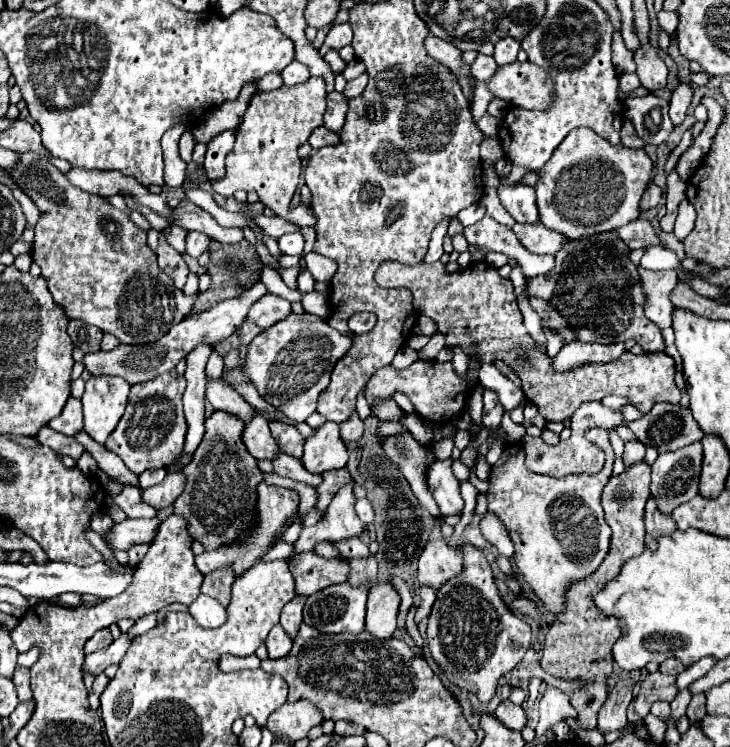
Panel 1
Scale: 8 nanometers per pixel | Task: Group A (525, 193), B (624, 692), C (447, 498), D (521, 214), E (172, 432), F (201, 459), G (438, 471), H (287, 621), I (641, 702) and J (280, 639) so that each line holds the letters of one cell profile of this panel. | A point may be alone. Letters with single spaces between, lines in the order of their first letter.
A D
B
C G
E
F
H
I
J

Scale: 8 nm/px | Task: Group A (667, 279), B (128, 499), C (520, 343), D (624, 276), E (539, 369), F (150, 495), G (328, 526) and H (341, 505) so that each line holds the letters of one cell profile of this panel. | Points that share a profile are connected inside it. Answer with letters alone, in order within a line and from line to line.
A
B
C E
D
F
G H

